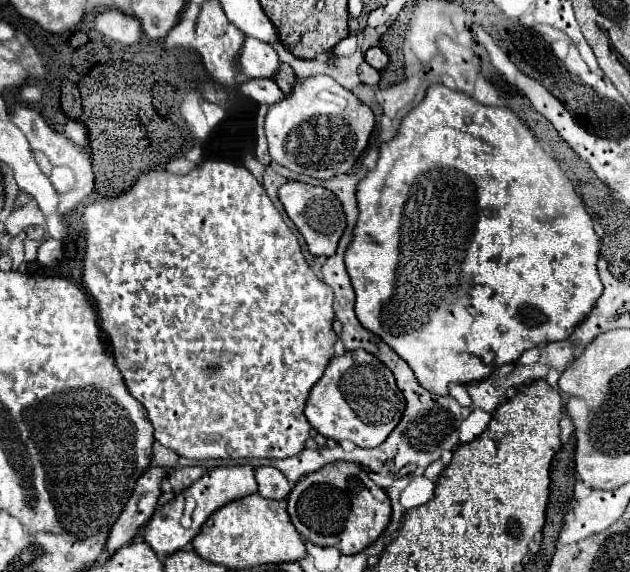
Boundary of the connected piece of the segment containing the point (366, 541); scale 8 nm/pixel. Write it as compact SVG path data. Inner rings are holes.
M335 461L319 471L301 477L289 497L287 511L295 529L319 547L335 547L343 555L353 555L375 543L391 521L391 501L379 485L375 485L359 463Z

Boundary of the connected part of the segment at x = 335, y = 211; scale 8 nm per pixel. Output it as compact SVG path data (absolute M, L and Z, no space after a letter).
M287 181L279 189L279 199L285 205L285 211L287 211L289 219L295 223L299 233L305 237L309 253L317 255L317 257L319 255L331 257L335 253L335 249L337 249L337 243L339 243L345 227L347 227L341 201L329 189L299 183L299 181Z

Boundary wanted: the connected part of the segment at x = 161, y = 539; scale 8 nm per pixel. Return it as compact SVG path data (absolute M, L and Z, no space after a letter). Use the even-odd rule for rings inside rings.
M231 465L231 467L209 469L199 481L195 481L191 487L175 495L167 505L161 507L161 511L157 511L149 519L149 523L145 525L143 537L157 555L173 555L175 551L181 551L187 543L191 543L191 539L201 531L203 523L211 517L211 513L251 493L257 493L257 481L253 477L253 467Z

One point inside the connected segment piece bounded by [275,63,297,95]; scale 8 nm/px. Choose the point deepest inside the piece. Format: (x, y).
(287, 78)

